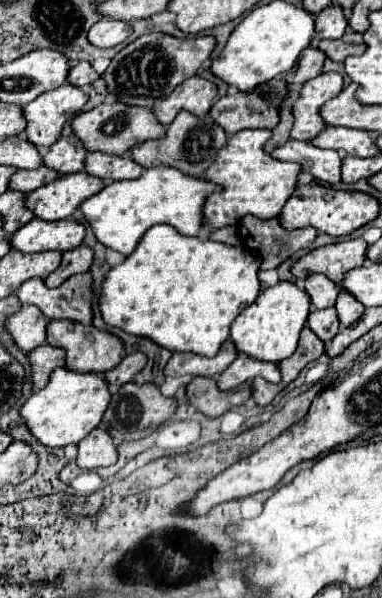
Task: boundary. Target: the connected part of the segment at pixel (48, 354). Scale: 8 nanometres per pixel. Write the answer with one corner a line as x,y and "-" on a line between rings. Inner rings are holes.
41,345
29,353
31,367
33,367
33,385
39,391
47,381
53,369
63,367
63,351
55,345

